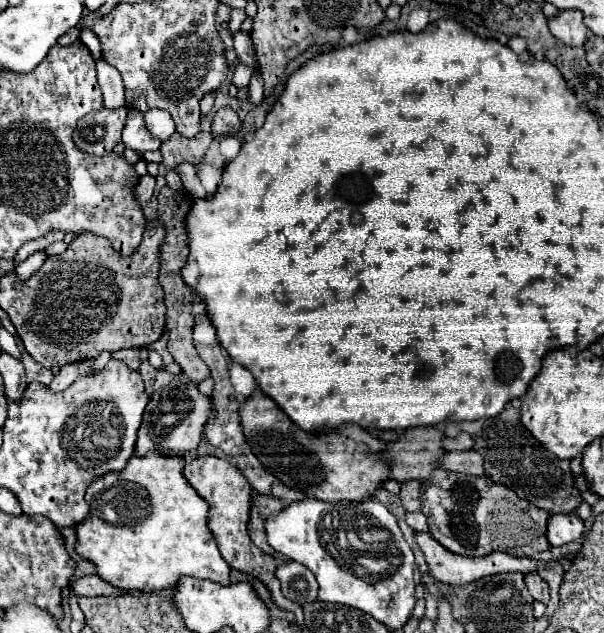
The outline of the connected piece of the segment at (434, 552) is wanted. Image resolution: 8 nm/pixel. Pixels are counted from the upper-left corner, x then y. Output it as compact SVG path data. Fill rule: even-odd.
M415 533L415 541L417 545L423 549L425 553L425 559L427 559L427 565L429 565L429 571L435 579L443 581L443 583L449 583L449 585L467 585L471 581L477 581L481 577L489 577L489 575L497 575L497 573L509 573L509 571L519 571L519 573L533 573L533 571L539 571L539 569L545 569L545 567L551 567L551 565L563 565L563 563L571 563L573 561L573 555L567 555L567 557L561 557L561 559L551 559L551 561L533 561L533 559L527 559L527 557L511 557L507 553L489 553L487 557L455 557L455 553L447 553L447 549L443 549L443 545L439 545L439 541L433 539L431 533Z

